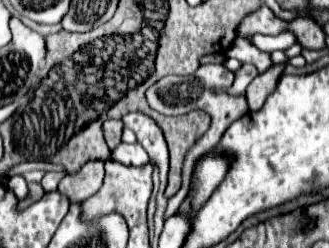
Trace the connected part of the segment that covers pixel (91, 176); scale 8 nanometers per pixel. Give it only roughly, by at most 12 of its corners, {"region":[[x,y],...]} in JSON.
{"region":[[102,161],[64,175],[58,191],[72,203],[88,199],[104,179]]}

